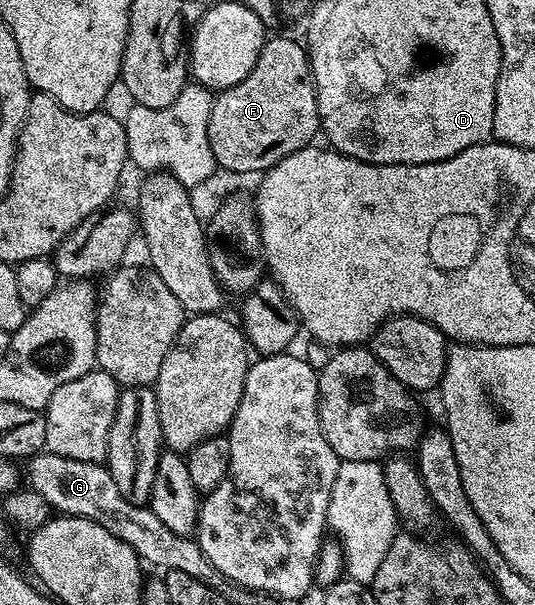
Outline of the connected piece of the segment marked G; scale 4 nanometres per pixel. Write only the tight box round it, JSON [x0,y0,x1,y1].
[24,453,219,585]

